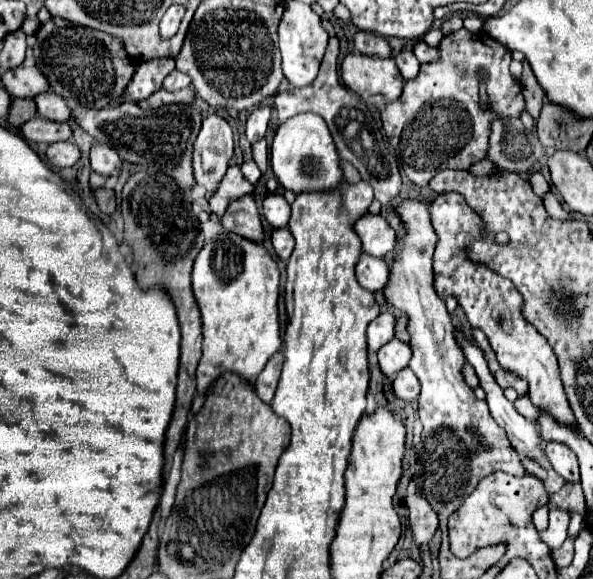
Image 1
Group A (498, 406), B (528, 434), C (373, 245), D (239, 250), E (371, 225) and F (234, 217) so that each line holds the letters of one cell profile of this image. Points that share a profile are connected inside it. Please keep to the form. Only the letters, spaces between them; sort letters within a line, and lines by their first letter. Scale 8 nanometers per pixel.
A B
C E
D
F

